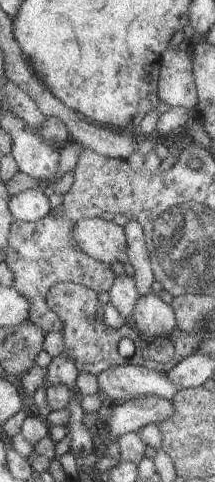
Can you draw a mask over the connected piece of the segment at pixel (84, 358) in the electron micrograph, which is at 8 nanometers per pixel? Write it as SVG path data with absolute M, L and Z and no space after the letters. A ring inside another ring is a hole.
M72 281L57 282L46 293L47 305L64 322L64 352L75 360L79 373L88 373L93 376L104 372L112 365L124 366L127 364L135 364L136 366L143 366L143 359L147 355L144 348L147 347L148 341L129 322L123 324L119 329L111 329L102 321L97 321L97 309L99 309L97 294L93 289L89 289L85 285L81 285L81 283L73 283ZM123 337L132 339L135 345L135 353L129 359L122 357L117 350L117 344Z

